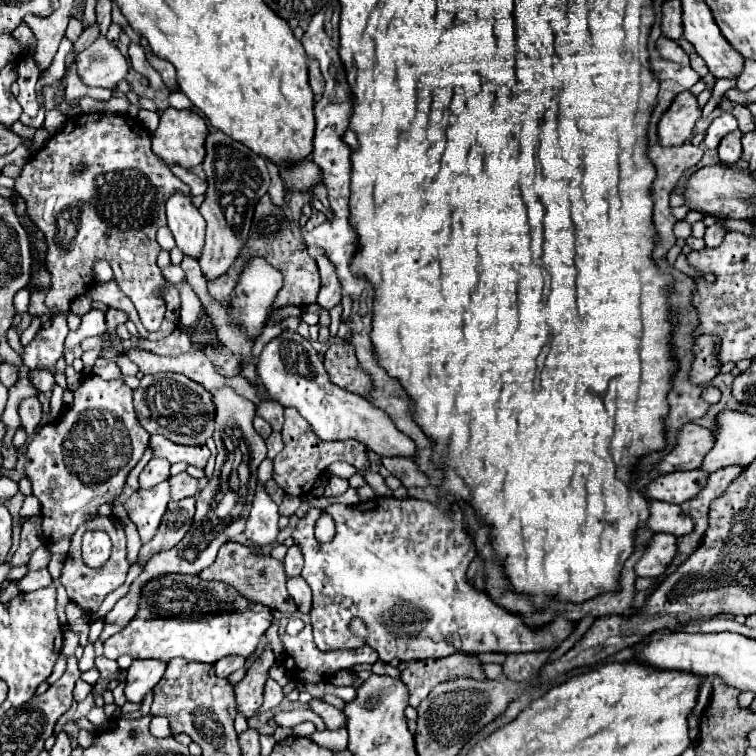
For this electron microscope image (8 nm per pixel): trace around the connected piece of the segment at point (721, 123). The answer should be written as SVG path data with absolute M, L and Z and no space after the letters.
M722 112L718 118L712 120L710 128L706 130L706 138L704 138L704 144L706 148L716 148L718 142L732 130L736 130L738 124L736 124L736 118L730 114L730 112Z

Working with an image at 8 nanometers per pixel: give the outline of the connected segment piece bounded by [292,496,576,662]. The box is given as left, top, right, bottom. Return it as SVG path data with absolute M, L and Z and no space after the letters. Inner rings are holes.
M376 496L354 506L332 504L326 510L310 508L306 516L302 516L296 524L292 538L302 548L302 578L312 588L314 596L310 620L314 628L314 644L318 646L318 650L344 650L370 644L378 652L382 662L390 662L392 658L444 658L454 652L518 654L560 646L576 630L576 622L570 622L562 616L556 616L554 622L546 626L528 626L520 614L498 606L484 590L478 590L468 582L466 568L476 556L476 546L474 538L464 526L462 510L440 510L432 502L416 498ZM322 512L330 514L336 522L336 536L328 544L318 544L314 538L314 524ZM354 616L362 618L368 624L370 634L366 640L350 634L348 624Z

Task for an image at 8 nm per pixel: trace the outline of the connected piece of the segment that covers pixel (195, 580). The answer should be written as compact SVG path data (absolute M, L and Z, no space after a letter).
M162 574L144 584L138 614L118 634L104 640L104 656L116 660L122 654L138 658L172 660L176 656L194 662L218 662L228 654L248 658L260 636L272 624L272 612L264 604L246 600L226 582L202 580L192 574Z

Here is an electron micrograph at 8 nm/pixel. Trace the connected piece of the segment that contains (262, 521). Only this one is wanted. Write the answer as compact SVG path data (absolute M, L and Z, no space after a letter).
M258 486L254 502L252 502L250 516L246 522L246 530L244 530L246 538L258 548L274 544L274 540L280 532L278 530L278 518L280 518L278 506L264 492L264 486Z

